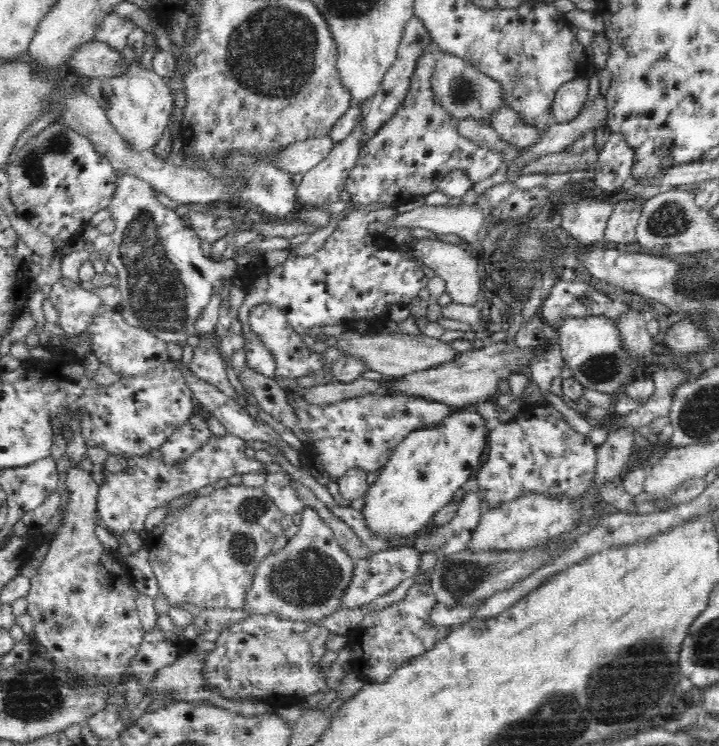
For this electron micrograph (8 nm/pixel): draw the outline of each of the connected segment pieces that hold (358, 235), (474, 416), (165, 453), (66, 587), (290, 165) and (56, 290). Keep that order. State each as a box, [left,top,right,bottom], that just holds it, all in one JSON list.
[[239,208,429,376],[361,405,492,542],[159,408,212,466],[25,463,145,687],[273,136,336,174],[48,276,104,335]]

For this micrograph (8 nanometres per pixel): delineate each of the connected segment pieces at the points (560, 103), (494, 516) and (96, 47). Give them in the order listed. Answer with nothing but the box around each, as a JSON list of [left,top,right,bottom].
[[552,75,590,124],[465,495,582,554],[69,40,130,79]]

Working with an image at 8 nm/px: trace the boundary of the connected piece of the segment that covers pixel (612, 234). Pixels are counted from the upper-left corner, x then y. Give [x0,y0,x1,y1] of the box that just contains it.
[604,199,643,244]

